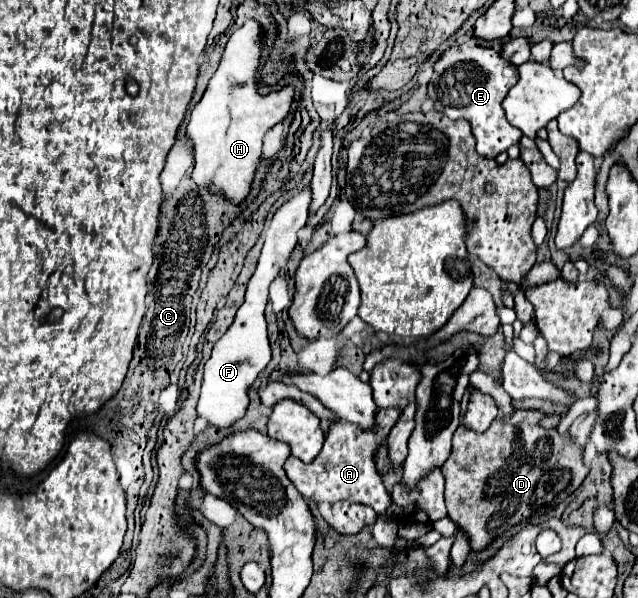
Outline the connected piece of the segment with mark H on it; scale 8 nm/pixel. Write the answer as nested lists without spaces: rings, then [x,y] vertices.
[[[248,20],[230,36],[222,62],[188,122],[188,140],[194,146],[196,158],[192,178],[200,180],[200,184],[204,184],[210,192],[222,192],[234,204],[240,204],[250,192],[250,184],[262,156],[262,136],[288,116],[294,100],[294,90],[290,86],[272,90],[270,94],[260,94],[256,68],[262,46],[262,32],[256,20]]]

